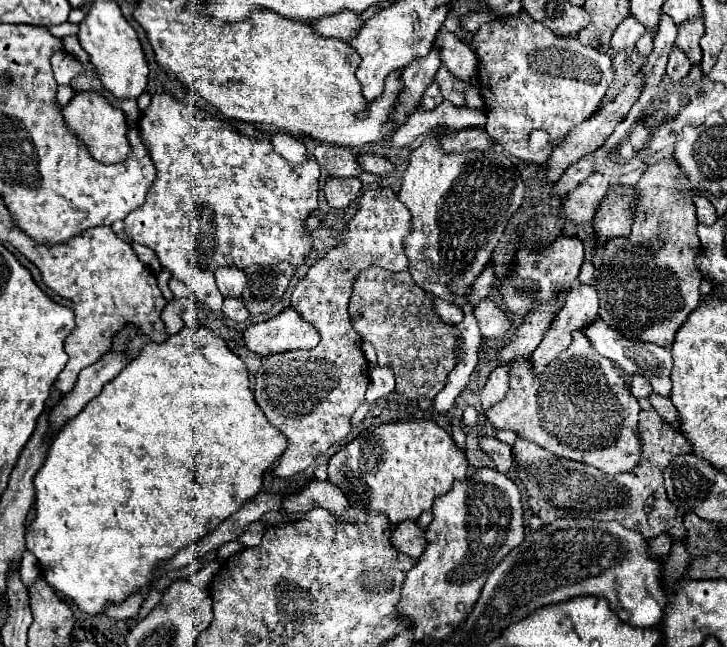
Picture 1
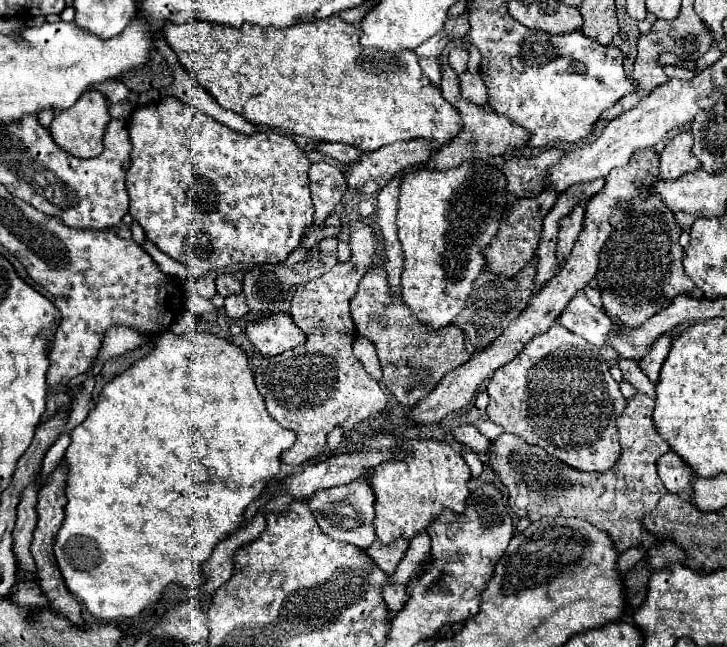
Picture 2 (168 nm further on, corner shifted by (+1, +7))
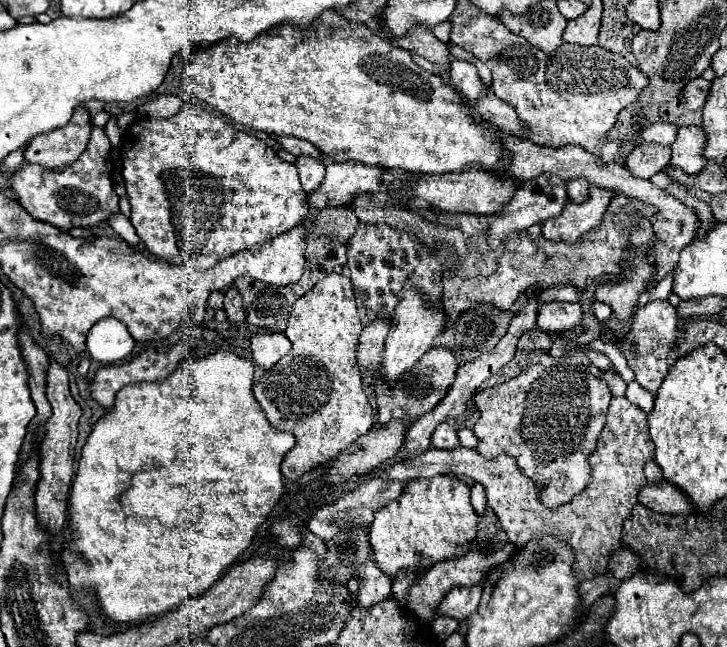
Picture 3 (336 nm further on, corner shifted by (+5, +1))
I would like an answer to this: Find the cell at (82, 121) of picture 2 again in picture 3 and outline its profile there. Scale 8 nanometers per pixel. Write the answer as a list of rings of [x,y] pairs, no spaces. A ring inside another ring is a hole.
[[[81,105],[73,113],[73,119],[61,127],[61,131],[49,131],[49,135],[37,135],[37,139],[31,139],[25,151],[25,159],[47,169],[71,165],[85,151],[91,129],[91,115]]]

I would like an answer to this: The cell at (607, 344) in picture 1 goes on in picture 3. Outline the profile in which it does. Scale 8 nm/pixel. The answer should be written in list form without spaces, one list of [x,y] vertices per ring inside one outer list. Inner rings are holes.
[[[543,303],[539,307],[537,327],[545,333],[565,333],[573,331],[577,325],[581,325],[583,309],[581,303]]]

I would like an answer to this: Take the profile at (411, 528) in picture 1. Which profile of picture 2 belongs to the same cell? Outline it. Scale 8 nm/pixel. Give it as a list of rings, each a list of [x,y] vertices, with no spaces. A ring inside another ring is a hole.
[[[373,541],[373,545],[367,549],[369,551],[367,555],[373,559],[373,563],[381,571],[385,571],[389,575],[395,571],[399,561],[403,559],[407,547],[409,547],[409,541],[397,541],[397,545],[389,545],[389,549],[385,549],[385,545],[381,545],[381,541]]]

